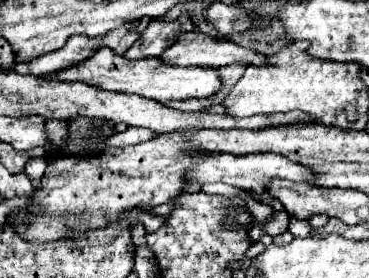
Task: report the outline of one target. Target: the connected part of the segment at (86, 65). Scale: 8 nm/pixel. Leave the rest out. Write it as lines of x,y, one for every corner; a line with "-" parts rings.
100,49
96,55
88,57
84,63
76,63
68,67
68,71
56,71
56,75
44,75
46,79
60,79
68,83
88,83
94,87
102,87
108,91
134,93
148,99
156,99
160,103
168,103
172,99
190,99
190,97
212,97
220,89
220,77
216,69
206,67
174,67
166,65
160,59
148,57
138,61
128,61
126,57
114,55
110,49

